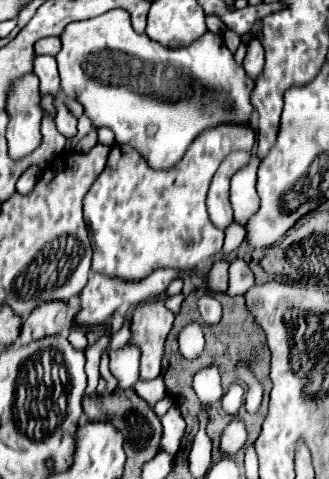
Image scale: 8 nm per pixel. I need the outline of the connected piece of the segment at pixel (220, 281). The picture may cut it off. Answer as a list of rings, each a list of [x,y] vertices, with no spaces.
[[[215,260],[211,270],[207,272],[207,286],[213,292],[227,292],[229,288],[229,262]]]

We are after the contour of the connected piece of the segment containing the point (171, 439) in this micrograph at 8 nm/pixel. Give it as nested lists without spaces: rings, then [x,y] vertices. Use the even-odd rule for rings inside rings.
[[[173,404],[169,408],[169,412],[161,418],[161,424],[163,424],[161,452],[167,452],[167,454],[179,452],[179,444],[181,444],[181,438],[185,432],[185,420],[183,420],[177,404]]]

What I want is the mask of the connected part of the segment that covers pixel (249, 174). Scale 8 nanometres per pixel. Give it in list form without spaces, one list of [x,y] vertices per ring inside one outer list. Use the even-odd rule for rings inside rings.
[[[253,156],[251,162],[243,168],[239,168],[233,176],[231,176],[231,206],[235,212],[235,220],[245,226],[247,218],[259,208],[259,196],[255,192],[255,180],[257,180],[257,166],[259,166],[259,158]]]

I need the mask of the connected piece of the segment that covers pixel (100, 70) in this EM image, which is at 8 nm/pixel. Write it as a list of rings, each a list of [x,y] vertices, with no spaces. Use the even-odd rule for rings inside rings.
[[[119,8],[119,10],[105,12],[105,14],[97,16],[97,18],[71,22],[71,24],[67,24],[67,28],[61,32],[59,38],[61,38],[61,44],[63,44],[63,46],[61,46],[61,52],[59,52],[55,58],[57,58],[57,68],[59,68],[59,76],[61,76],[61,92],[63,92],[65,96],[77,98],[77,100],[83,104],[85,114],[91,118],[93,126],[111,128],[113,134],[115,134],[115,142],[119,142],[119,144],[131,144],[133,148],[137,148],[137,150],[147,158],[149,166],[155,168],[155,170],[167,170],[167,168],[171,168],[179,158],[183,158],[183,154],[185,154],[185,150],[189,148],[189,144],[191,144],[203,130],[207,130],[207,128],[211,128],[211,126],[215,126],[215,124],[221,124],[221,122],[225,122],[225,120],[227,120],[227,122],[249,122],[249,120],[253,120],[253,106],[251,106],[251,102],[249,102],[249,94],[251,94],[251,90],[253,90],[253,80],[245,74],[243,66],[239,66],[239,64],[233,60],[233,54],[227,50],[223,38],[217,36],[217,34],[213,34],[211,30],[207,30],[199,40],[191,42],[187,48],[163,48],[159,42],[151,40],[147,34],[135,34],[135,30],[131,28],[131,16],[129,16],[129,12],[123,12],[123,10]],[[123,56],[135,56],[135,60],[163,60],[163,64],[179,64],[179,68],[187,68],[187,72],[191,72],[191,76],[195,76],[195,80],[203,80],[203,84],[207,84],[207,88],[215,88],[215,96],[211,96],[211,100],[207,100],[207,104],[199,104],[199,100],[187,100],[187,96],[199,96],[199,92],[191,92],[191,88],[183,88],[183,96],[175,96],[175,98],[181,98],[183,104],[155,104],[155,100],[147,100],[147,96],[139,96],[139,92],[131,92],[131,88],[123,88],[123,84],[115,84],[115,72],[123,72]]]

